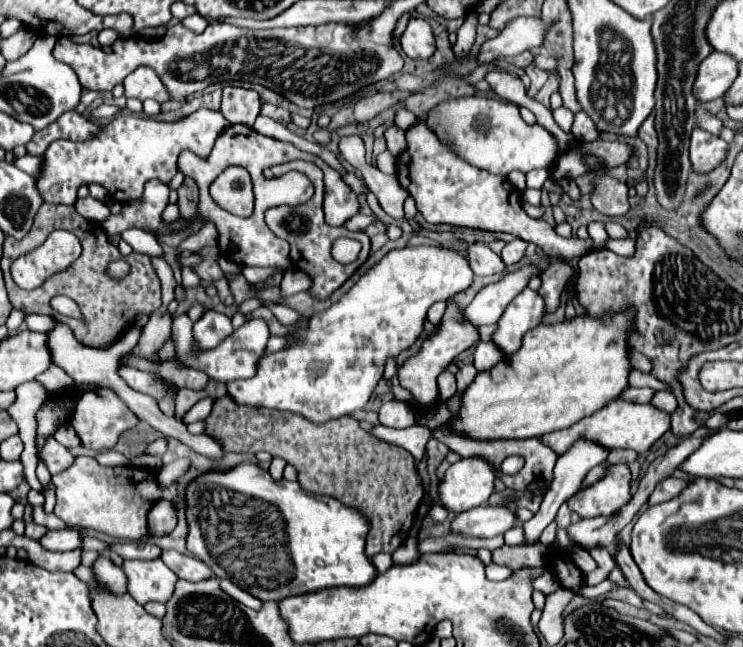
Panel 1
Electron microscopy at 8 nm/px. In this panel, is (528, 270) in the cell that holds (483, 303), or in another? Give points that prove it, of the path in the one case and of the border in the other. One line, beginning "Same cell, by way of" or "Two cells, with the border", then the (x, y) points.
Same cell, by way of (504, 287)

